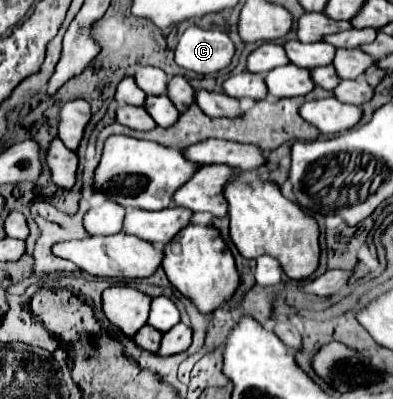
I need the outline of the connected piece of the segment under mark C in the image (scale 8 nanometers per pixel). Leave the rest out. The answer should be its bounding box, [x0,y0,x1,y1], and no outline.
[175,25,235,75]

